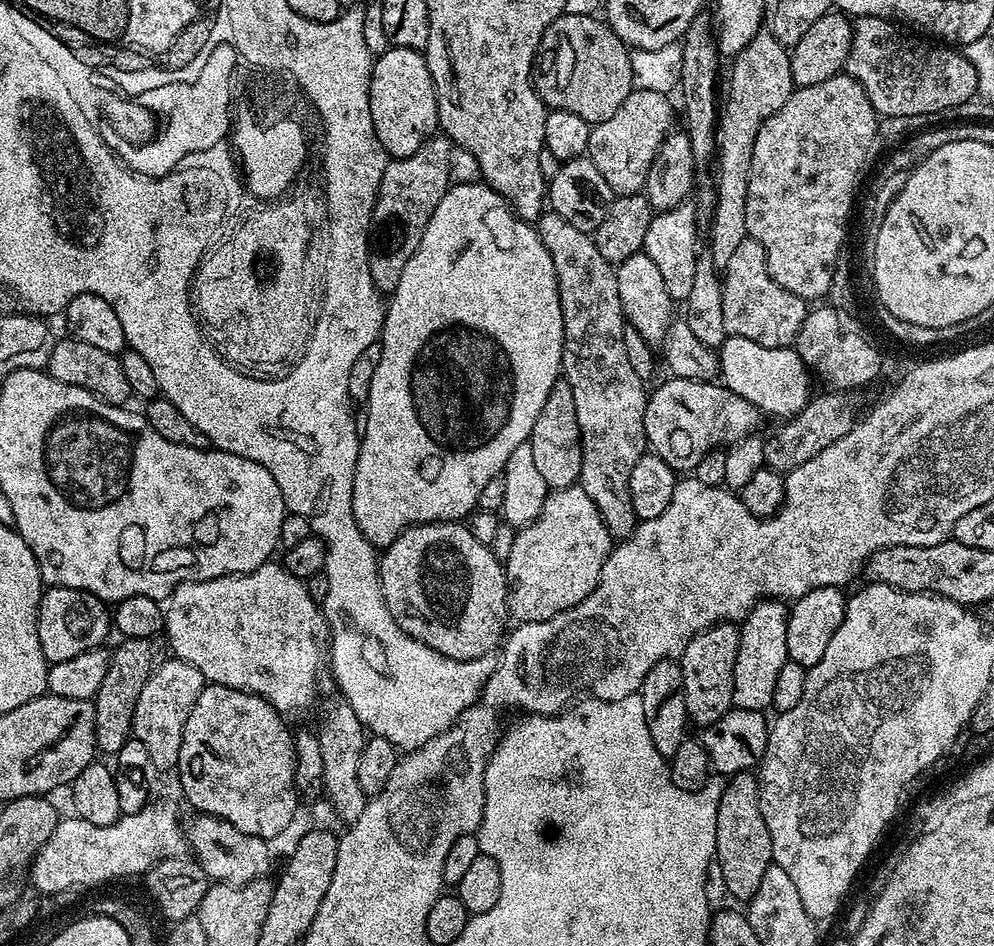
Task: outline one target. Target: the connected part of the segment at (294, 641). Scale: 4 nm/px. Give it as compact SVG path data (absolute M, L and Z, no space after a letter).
M269 562L258 566L252 572L242 572L234 576L219 576L213 580L190 580L186 584L178 584L175 588L172 589L172 595L167 597L166 600L166 640L170 645L171 651L172 648L174 651L175 659L185 660L190 666L194 666L198 669L204 676L205 681L211 682L213 684L221 684L222 686L230 686L231 688L237 688L243 692L253 692L256 696L262 697L263 700L269 700L271 704L276 707L276 711L281 714L289 714L288 712L300 712L303 708L308 708L316 700L316 679L320 676L320 663L325 663L326 660L326 621L322 615L321 609L318 607L318 604L311 600L309 594L307 593L307 586L305 581L299 576L290 574L286 571L283 566L283 563L280 562Z

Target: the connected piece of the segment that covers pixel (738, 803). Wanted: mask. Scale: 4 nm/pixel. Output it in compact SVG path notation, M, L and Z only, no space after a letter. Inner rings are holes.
M751 771L729 775L724 789L720 788L716 801L716 855L715 867L720 867L720 880L736 900L747 902L758 894L758 885L766 870L774 863L772 839L760 809L759 779Z

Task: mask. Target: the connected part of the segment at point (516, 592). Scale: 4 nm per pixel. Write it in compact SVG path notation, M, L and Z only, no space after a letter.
M579 486L569 488L558 488L549 491L548 497L544 500L538 518L533 520L531 524L519 529L516 532L510 554L504 564L504 575L508 578L508 615L513 621L522 624L541 624L543 620L554 618L558 614L562 614L566 610L576 608L584 601L586 597L598 586L598 578L602 574L602 566L606 562L609 552L614 547L614 538L606 530L606 526L602 522L602 514L598 514L598 508L594 506L594 502L590 502L590 498L586 494L586 490Z

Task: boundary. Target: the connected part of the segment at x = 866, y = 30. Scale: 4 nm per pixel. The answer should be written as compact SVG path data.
M857 16L852 20L852 42L846 72L859 82L862 90L866 90L866 98L870 98L877 114L881 117L932 116L935 112L948 112L951 108L960 108L968 99L977 95L977 75L974 66L964 57L963 51L928 38L921 38L919 35L907 36L903 30L905 31L903 27L883 16Z

